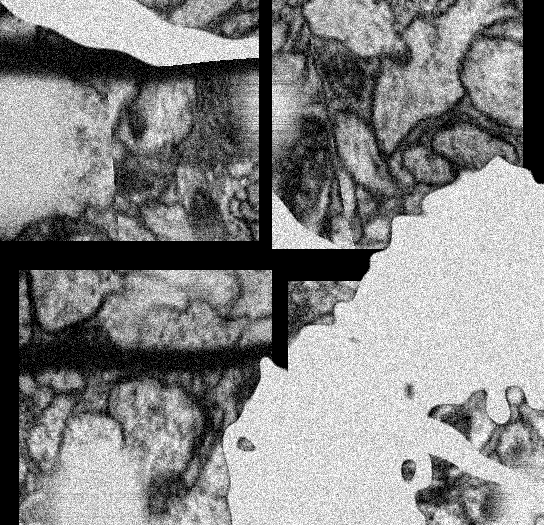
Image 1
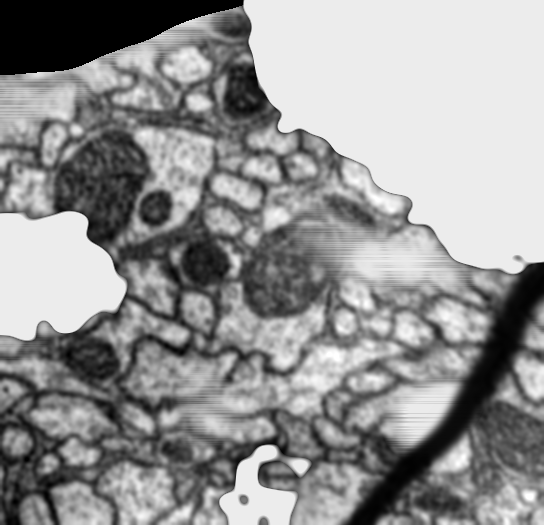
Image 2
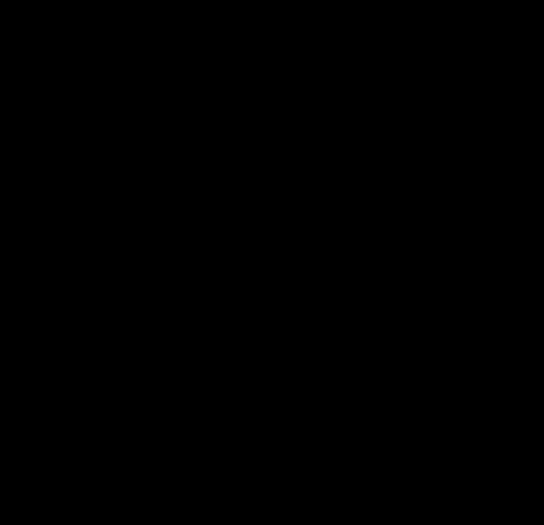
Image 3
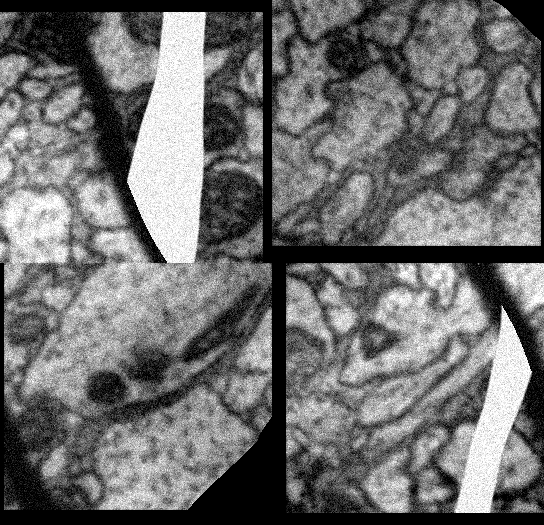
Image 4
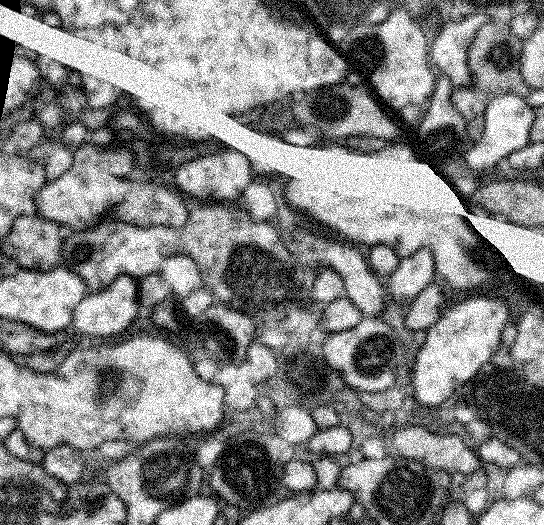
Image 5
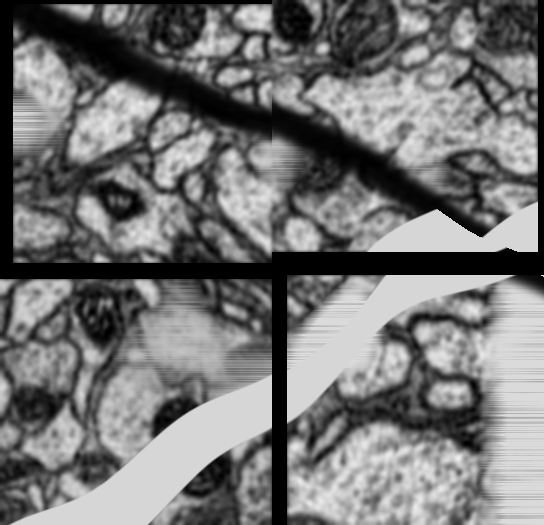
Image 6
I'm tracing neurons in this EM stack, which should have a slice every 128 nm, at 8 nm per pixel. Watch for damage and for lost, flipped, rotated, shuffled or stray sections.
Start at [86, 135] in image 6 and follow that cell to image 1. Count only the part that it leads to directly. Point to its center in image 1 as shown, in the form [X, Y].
[347, 10]

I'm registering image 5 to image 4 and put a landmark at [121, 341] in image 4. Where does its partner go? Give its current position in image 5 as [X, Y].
[294, 36]

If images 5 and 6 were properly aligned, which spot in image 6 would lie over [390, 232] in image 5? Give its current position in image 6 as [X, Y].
[175, 214]

